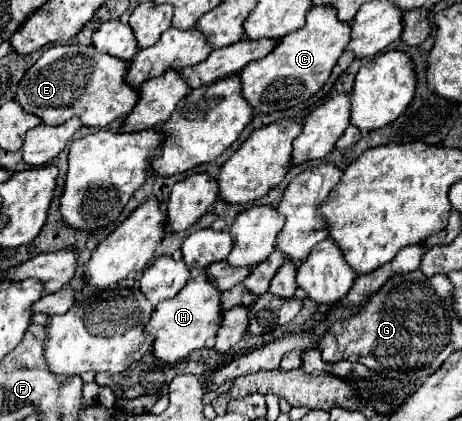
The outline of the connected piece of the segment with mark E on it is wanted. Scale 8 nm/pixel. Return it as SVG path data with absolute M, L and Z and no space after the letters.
M54 45L24 73L16 101L46 125L62 125L76 115L86 127L106 127L114 119L126 117L140 99L138 89L124 81L128 65L128 61L100 53L92 45Z

